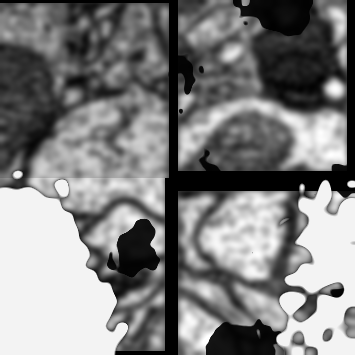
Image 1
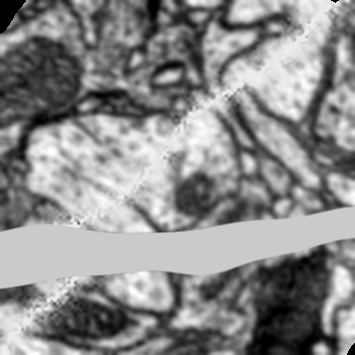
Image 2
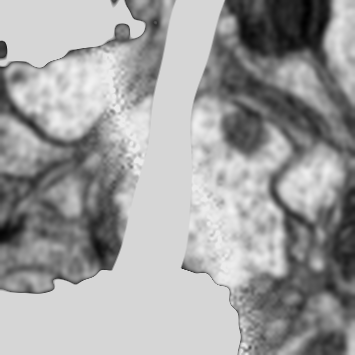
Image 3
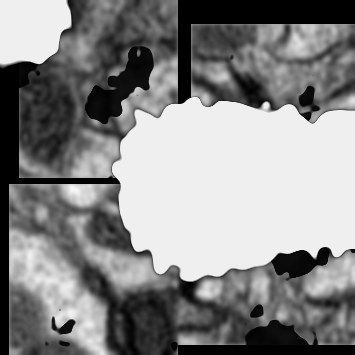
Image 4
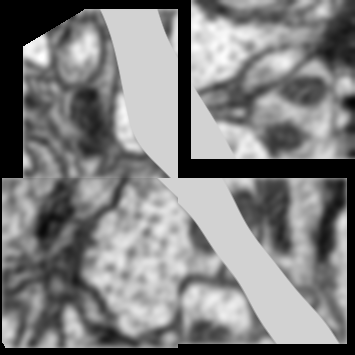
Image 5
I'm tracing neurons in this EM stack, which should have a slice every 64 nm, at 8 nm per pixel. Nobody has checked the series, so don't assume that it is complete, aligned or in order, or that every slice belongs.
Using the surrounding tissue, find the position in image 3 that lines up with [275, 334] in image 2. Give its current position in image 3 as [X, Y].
[299, 23]

